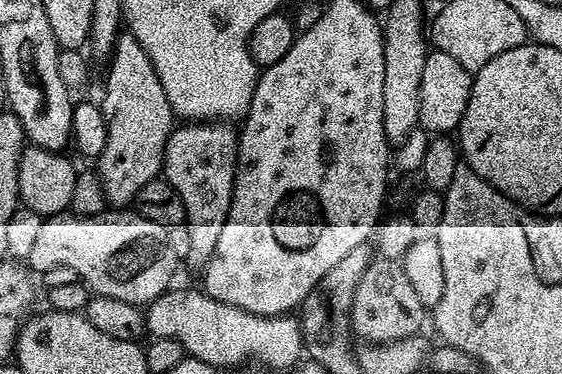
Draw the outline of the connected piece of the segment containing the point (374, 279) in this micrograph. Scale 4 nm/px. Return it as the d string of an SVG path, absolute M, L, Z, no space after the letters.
M374 259L367 271L363 271L359 287L355 287L349 318L353 320L352 332L362 342L382 345L420 334L421 324L427 321L427 307L419 303L419 295L415 295L415 290L411 288L407 271L403 271L400 261Z

